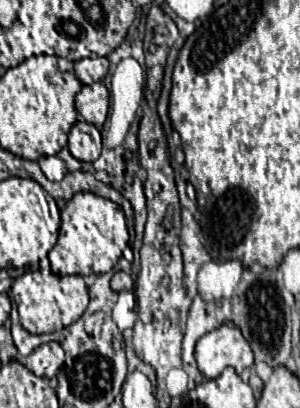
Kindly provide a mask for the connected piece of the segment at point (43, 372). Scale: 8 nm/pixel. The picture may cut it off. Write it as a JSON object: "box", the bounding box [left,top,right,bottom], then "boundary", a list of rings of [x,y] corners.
{"box":[26,342,65,378],"boundary":[[[48,342],[38,346],[30,356],[26,356],[26,366],[36,376],[52,378],[65,365],[65,352],[58,342]]]}

